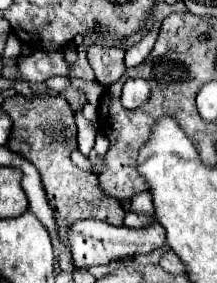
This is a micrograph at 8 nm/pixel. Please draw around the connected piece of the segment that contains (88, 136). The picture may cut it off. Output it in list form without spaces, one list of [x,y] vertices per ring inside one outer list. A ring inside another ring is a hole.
[[[81,108],[75,112],[75,120],[77,120],[77,130],[79,130],[79,152],[83,152],[83,156],[87,156],[95,144],[97,128],[93,122],[83,118]]]

